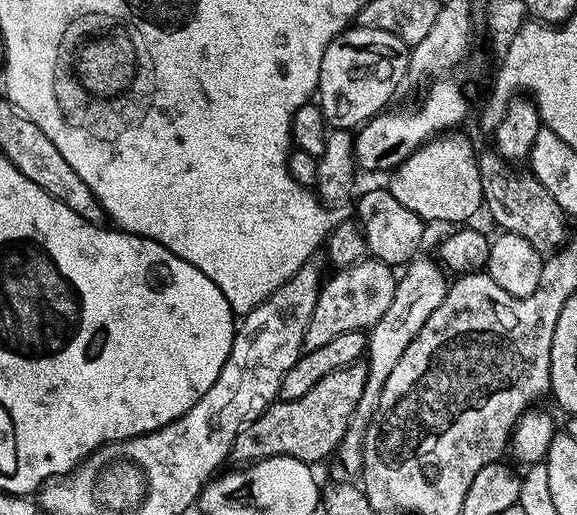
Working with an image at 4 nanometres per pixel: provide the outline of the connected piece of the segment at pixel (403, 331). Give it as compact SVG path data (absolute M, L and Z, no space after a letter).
M414 258L400 272L395 297L391 297L391 306L367 332L367 358L364 360L367 365L367 385L363 385L363 397L359 397L359 403L355 405L355 413L351 413L347 431L343 433L341 444L337 446L335 452L338 465L349 474L346 476L360 476L367 425L375 413L376 406L379 405L379 393L383 393L383 385L387 385L388 375L394 371L399 357L403 357L407 345L415 341L419 329L427 325L427 317L431 317L431 313L435 313L435 309L443 305L443 297L449 291L450 280L445 279L446 272L442 264L436 258L433 258L434 260L421 258Z

